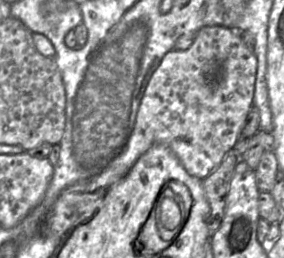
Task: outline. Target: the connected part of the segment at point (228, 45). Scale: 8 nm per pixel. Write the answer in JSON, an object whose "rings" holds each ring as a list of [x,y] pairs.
{"rings":[[[213,25],[205,26],[201,28],[197,34],[192,45],[186,50],[171,50],[167,53],[154,73],[152,74],[143,97],[141,99],[139,109],[137,111],[137,116],[135,120],[135,125],[133,131],[129,137],[129,140],[121,152],[121,154],[115,158],[112,163],[99,175],[96,175],[89,179],[84,179],[78,181],[61,191],[55,202],[53,203],[51,210],[46,218],[46,229],[51,231],[54,235],[61,237],[65,232],[67,232],[75,223],[78,223],[78,217],[82,215],[85,211],[96,211],[101,206],[101,201],[104,198],[107,190],[116,182],[125,177],[137,160],[153,145],[162,144],[169,147],[172,152],[176,155],[185,169],[189,174],[203,180],[209,176],[221,163],[224,156],[228,151],[234,148],[246,120],[246,117],[253,106],[255,81],[257,73],[257,57],[253,50],[251,50],[247,44],[241,38],[241,32],[236,29],[232,29],[223,25]]]}

